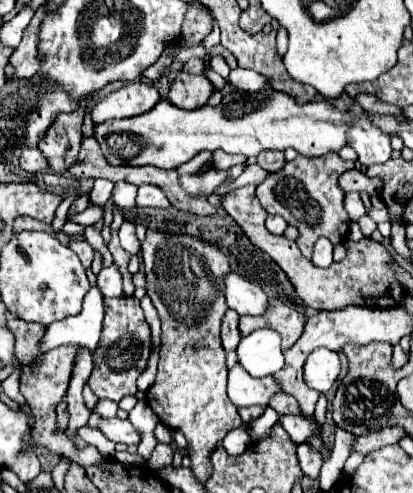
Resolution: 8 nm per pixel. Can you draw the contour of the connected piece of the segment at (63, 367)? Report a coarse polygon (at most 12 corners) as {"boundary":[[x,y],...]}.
{"boundary":[[59,346],[21,368],[21,394],[33,414],[33,442],[83,467],[105,464],[57,430],[73,354]]}

